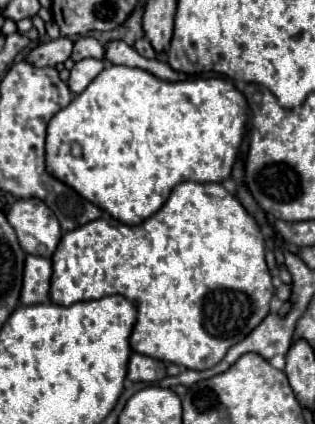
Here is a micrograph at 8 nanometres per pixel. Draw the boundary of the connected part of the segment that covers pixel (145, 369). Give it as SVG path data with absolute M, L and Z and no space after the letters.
M133 353L129 357L129 367L127 367L127 377L131 381L143 381L143 383L153 383L161 381L165 377L165 363L157 361L153 357Z

